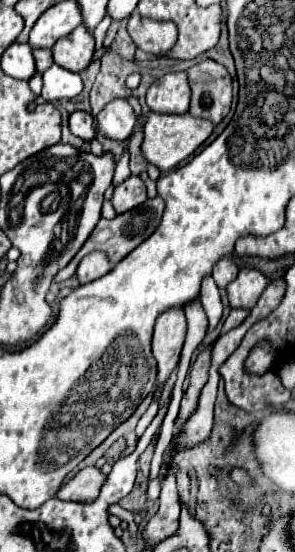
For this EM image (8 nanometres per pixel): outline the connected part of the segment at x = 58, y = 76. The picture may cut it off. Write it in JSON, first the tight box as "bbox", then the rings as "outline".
{"bbox":[41,64,83,102],"outline":[[[53,64],[49,70],[43,72],[43,92],[41,96],[49,102],[65,100],[65,98],[53,98],[53,96],[79,96],[83,90],[81,76],[75,72],[69,72],[61,68],[59,64]]]}

